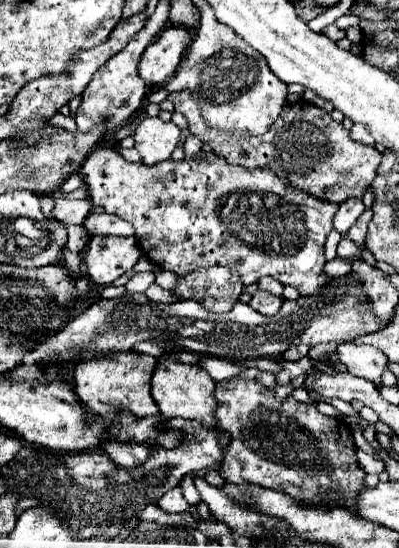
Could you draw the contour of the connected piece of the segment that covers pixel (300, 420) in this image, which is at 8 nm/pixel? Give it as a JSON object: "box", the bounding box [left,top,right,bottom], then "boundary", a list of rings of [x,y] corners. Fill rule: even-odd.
{"box":[214,379,364,501],"boundary":[[[230,379],[218,381],[214,389],[214,397],[218,401],[214,409],[214,417],[218,427],[226,429],[232,437],[230,447],[224,455],[224,463],[220,467],[220,475],[224,481],[230,483],[250,483],[260,485],[266,489],[282,491],[298,501],[318,501],[322,487],[338,487],[348,495],[356,495],[364,485],[364,471],[356,461],[356,445],[352,439],[350,429],[340,419],[332,419],[316,411],[314,405],[304,405],[294,397],[284,401],[276,399],[274,393],[264,387],[256,379]]]}

